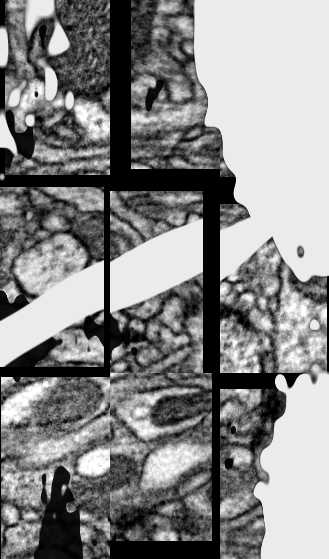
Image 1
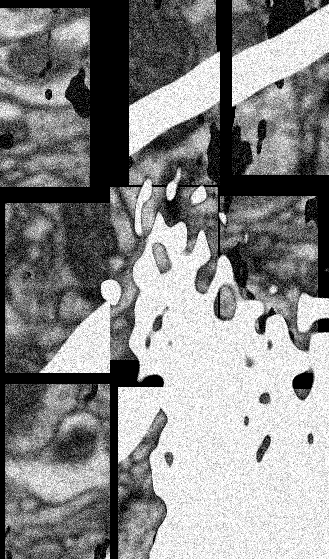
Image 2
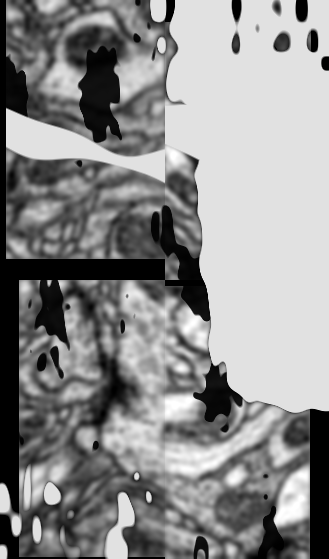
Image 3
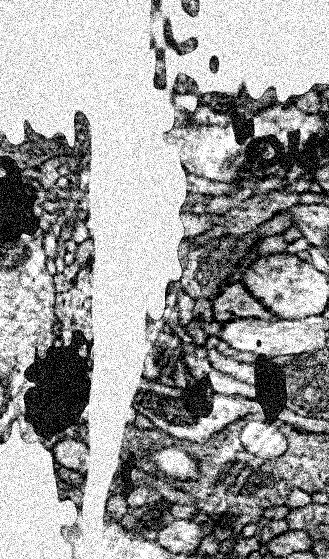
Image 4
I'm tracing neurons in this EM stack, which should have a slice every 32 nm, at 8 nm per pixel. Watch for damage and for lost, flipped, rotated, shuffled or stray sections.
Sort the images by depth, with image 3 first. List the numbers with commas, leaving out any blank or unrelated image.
3, 2, 1, 4

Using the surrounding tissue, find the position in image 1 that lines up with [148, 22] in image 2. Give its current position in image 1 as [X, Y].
[79, 21]

